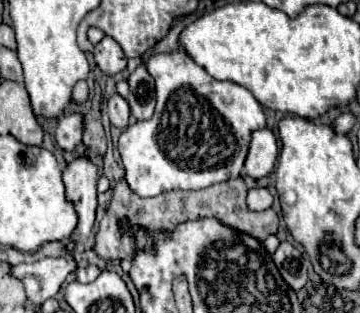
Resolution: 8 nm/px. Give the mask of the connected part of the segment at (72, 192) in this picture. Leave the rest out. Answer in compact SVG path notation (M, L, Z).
M77 157L63 171L65 195L67 201L73 203L77 213L77 227L65 245L67 251L75 251L77 247L81 247L93 231L97 207L97 179L97 167L87 157Z

